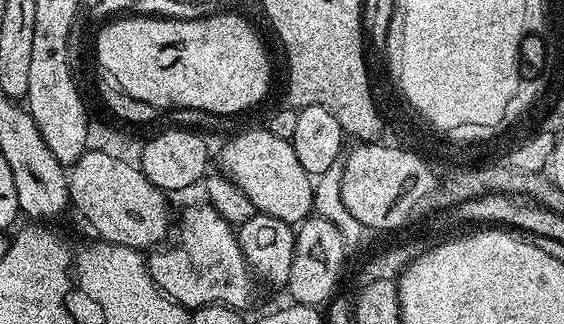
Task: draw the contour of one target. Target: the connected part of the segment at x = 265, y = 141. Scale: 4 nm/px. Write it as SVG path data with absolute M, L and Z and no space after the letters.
M268 129L262 131L242 131L235 139L230 139L222 147L221 174L230 179L252 201L255 212L271 215L291 225L300 225L314 210L314 186L312 177L296 158L291 140L276 137Z

